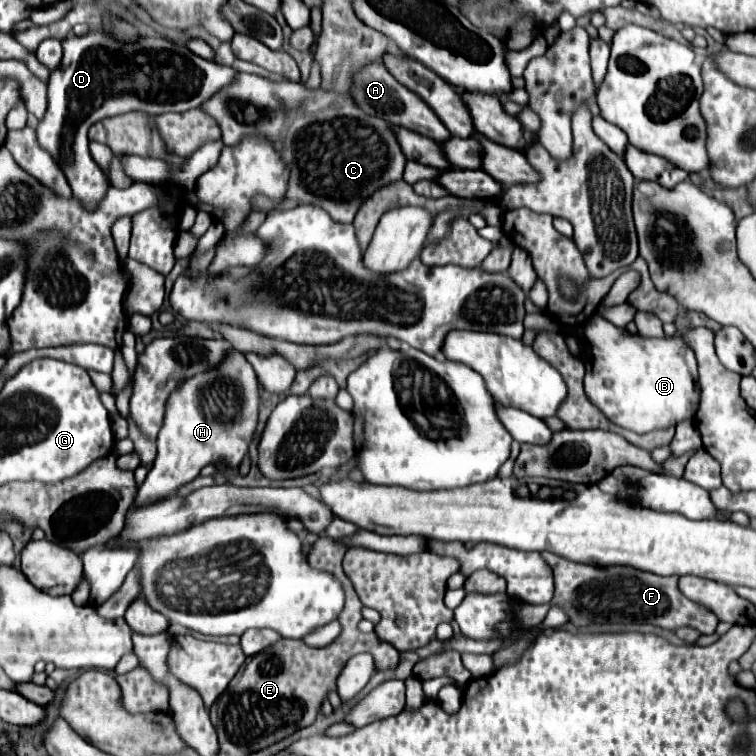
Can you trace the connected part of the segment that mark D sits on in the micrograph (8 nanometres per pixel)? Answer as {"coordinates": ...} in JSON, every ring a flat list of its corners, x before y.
{"coordinates":[[89,32,83,38,67,36,65,38,65,66,53,72,49,78,47,92,47,112,39,120,35,132,37,142,43,150,51,154,57,166,63,170,73,196,85,210,97,210,99,202,105,198,109,190,109,180,99,164,93,160,89,152,87,128,105,116,117,116,125,112,147,112,147,114,163,114,163,112,185,112,191,108,199,108,207,98,217,94,221,88,227,88,235,82,237,70,229,66,221,66,217,62,205,60,193,54,187,46,173,44,165,38,141,38,137,44,123,44,109,38,103,32]]}

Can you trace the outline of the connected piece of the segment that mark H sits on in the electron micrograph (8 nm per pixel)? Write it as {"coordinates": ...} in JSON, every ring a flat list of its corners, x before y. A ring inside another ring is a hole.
{"coordinates":[[231,350,225,358,225,362,219,364,219,368,197,374,189,380,185,380,169,398,165,422,157,436,157,458,145,478,145,482,139,486,137,498,133,508,147,506,159,500,165,500,169,496,175,496,181,486,191,482,199,476,199,470,207,464,213,464,217,460,225,460,227,466,237,468,247,454,247,444,251,440,251,434,257,426,257,412,259,412,259,382,255,378,255,372,251,364,245,360,245,356,237,350]]}

